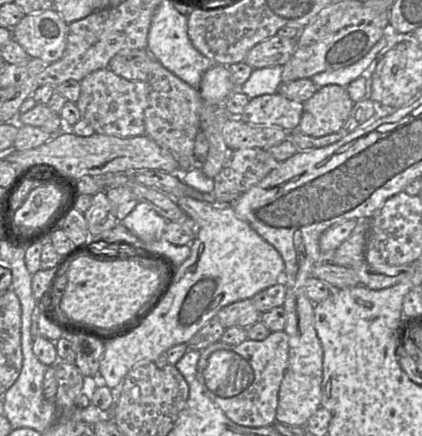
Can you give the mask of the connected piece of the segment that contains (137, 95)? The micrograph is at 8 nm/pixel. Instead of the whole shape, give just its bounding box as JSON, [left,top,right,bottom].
[76,68,150,138]

